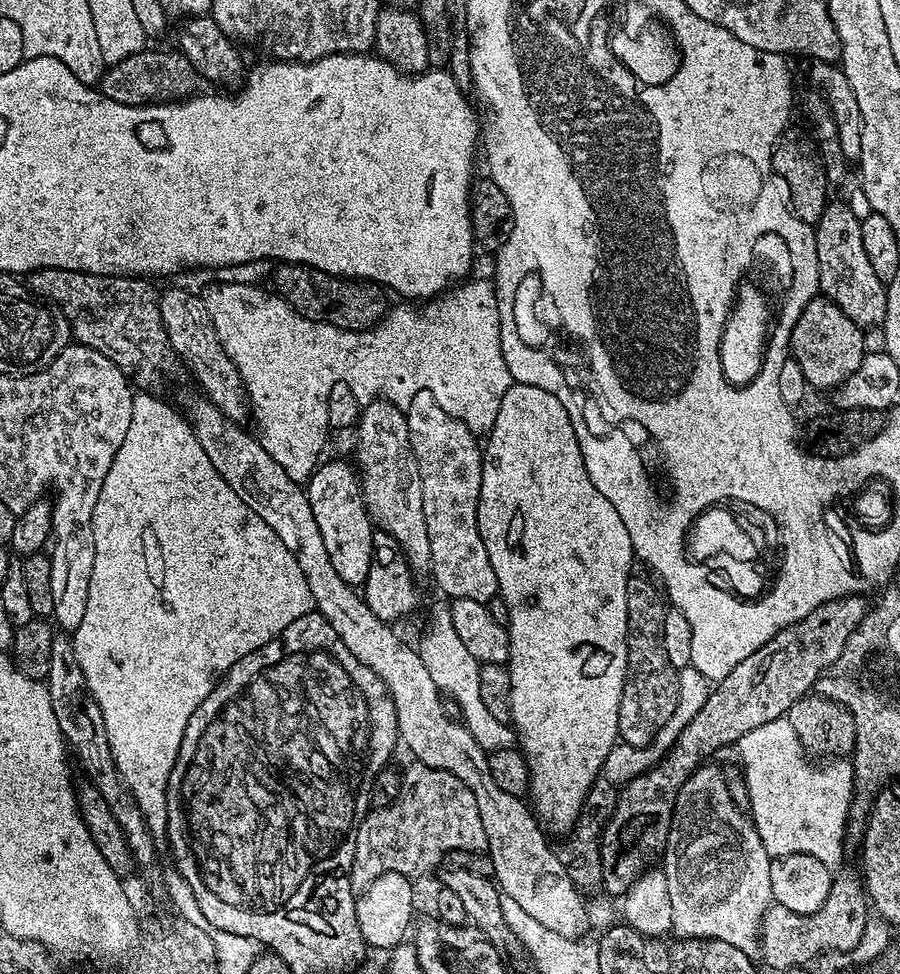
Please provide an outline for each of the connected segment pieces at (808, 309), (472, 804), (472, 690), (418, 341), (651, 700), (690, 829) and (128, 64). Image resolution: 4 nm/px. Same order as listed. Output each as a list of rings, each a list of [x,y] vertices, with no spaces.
[[[815,298],[804,307],[798,322],[792,327],[790,356],[801,367],[808,386],[832,390],[843,384],[854,370],[858,370],[864,360],[864,336],[862,329],[850,322],[850,318],[838,310],[833,300]]]
[[[419,762],[404,772],[404,781],[395,793],[394,799],[387,808],[376,808],[368,817],[359,821],[356,829],[356,849],[352,863],[352,891],[359,894],[365,892],[382,874],[397,872],[403,876],[415,877],[415,872],[428,872],[447,852],[480,852],[488,846],[486,829],[482,827],[482,818],[478,815],[478,802],[472,791],[454,774],[446,770],[431,768]]]
[[[444,598],[439,599],[433,602],[432,609],[428,612],[428,626],[420,644],[418,643],[422,663],[430,673],[430,678],[434,678],[434,686],[438,686],[441,693],[448,695],[449,692],[452,695],[452,700],[460,711],[459,719],[485,753],[511,748],[517,743],[515,731],[508,724],[498,722],[498,718],[494,718],[494,714],[490,714],[490,709],[482,703],[478,687],[481,663],[474,658],[474,654],[470,654],[470,650],[466,650],[462,638],[458,638],[458,633],[454,630],[454,618],[450,618],[451,603]]]
[[[471,280],[457,283],[454,290],[427,301],[417,316],[412,309],[415,307],[393,307],[376,327],[366,332],[351,332],[317,320],[307,320],[275,291],[267,292],[256,284],[216,284],[208,293],[203,293],[202,299],[214,322],[214,330],[220,333],[222,350],[226,350],[240,372],[251,419],[256,419],[255,431],[260,444],[272,453],[274,462],[278,462],[288,476],[307,478],[321,463],[320,451],[330,435],[326,402],[335,384],[350,386],[361,401],[383,398],[407,409],[408,399],[418,394],[421,387],[420,371],[432,360],[432,381],[427,387],[438,403],[447,412],[455,414],[473,434],[487,434],[494,426],[498,406],[514,381],[510,370],[506,370],[506,358],[502,358],[500,319],[493,281]]]
[[[629,575],[626,586],[628,665],[618,706],[618,736],[623,743],[641,748],[652,741],[654,734],[658,734],[658,730],[666,726],[666,718],[674,714],[674,706],[678,702],[678,670],[667,658],[661,640],[666,611],[665,597],[651,579],[643,580],[636,575]]]
[[[707,767],[697,768],[676,795],[672,825],[662,853],[666,886],[670,890],[672,932],[685,940],[730,942],[738,946],[738,950],[752,954],[758,948],[760,920],[773,903],[770,890],[773,857],[768,855],[751,819],[736,805],[734,798],[730,798],[727,775]]]
[[[143,50],[131,54],[117,64],[109,64],[105,67],[104,75],[98,81],[98,91],[106,98],[123,104],[151,104],[153,102],[172,102],[177,98],[187,98],[197,91],[198,77],[194,66],[178,50],[172,52],[150,52]]]

